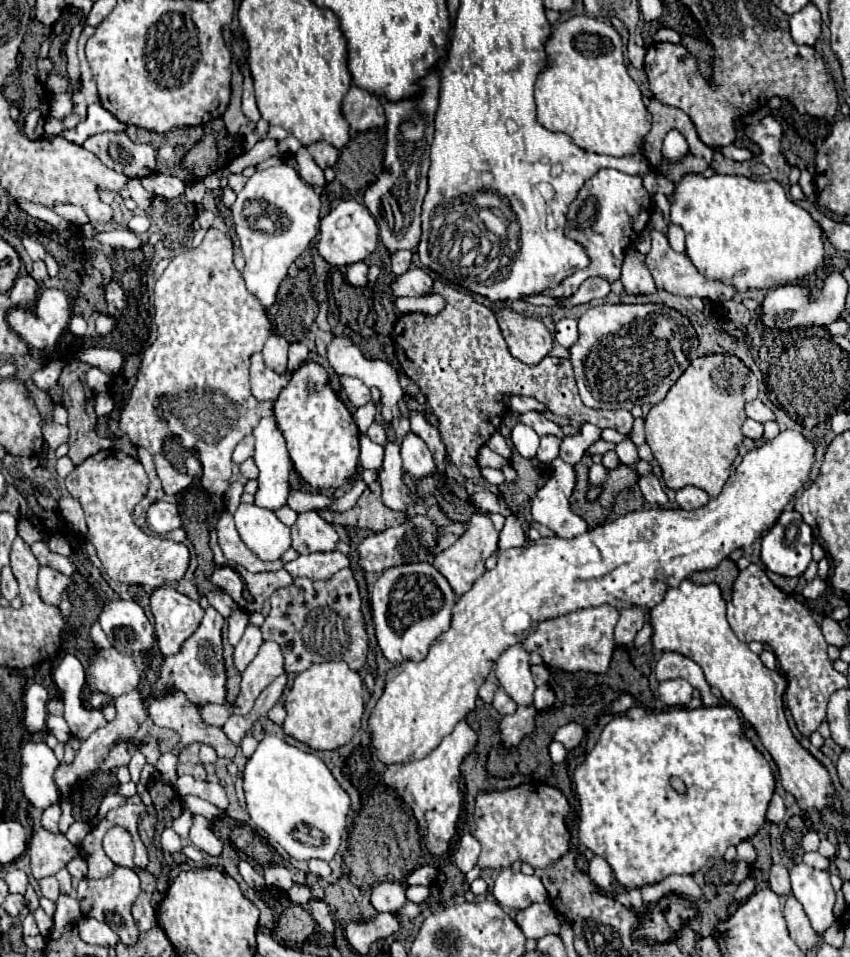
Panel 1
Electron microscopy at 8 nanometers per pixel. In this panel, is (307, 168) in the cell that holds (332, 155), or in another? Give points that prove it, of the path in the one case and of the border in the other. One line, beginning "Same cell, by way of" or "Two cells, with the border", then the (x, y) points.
Two cells, with the border (307, 147), (316, 164), (323, 169)

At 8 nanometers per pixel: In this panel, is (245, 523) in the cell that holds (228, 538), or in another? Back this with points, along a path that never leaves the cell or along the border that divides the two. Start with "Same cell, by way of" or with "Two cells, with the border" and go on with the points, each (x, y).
Two cells, with the border (233, 514), (235, 527), (240, 538), (242, 538), (242, 542), (258, 558), (265, 561), (281, 559)

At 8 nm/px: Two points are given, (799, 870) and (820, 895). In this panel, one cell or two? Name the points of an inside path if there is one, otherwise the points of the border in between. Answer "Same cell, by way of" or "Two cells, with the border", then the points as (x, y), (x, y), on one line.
Same cell, by way of (810, 883)

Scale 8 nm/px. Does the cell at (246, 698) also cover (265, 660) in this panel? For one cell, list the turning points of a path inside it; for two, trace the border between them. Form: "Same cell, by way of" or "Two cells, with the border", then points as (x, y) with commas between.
Same cell, by way of (246, 688)

